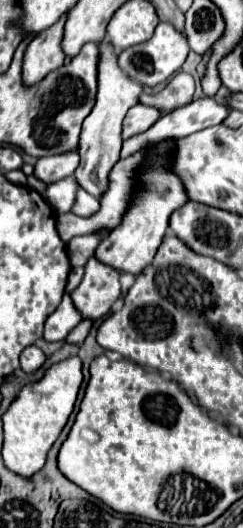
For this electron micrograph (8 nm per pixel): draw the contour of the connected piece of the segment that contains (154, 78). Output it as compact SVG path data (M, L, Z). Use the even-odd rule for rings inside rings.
M158 23L152 39L138 43L134 47L128 47L120 53L120 67L138 83L154 87L158 83L168 81L182 67L188 51L190 51L190 47L188 47L186 37L182 33L178 33L170 23Z

